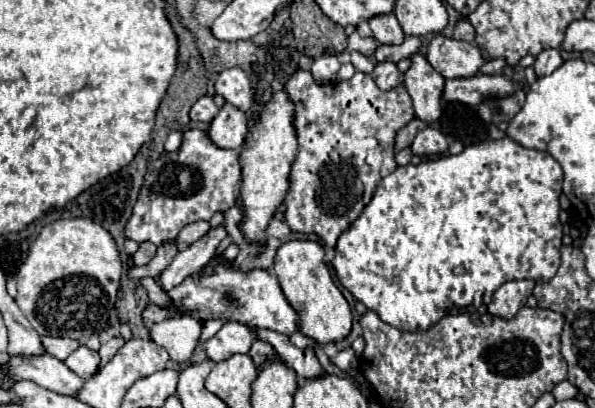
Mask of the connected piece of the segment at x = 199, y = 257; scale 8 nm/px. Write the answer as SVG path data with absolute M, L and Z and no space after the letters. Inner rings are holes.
M224 225L212 227L202 239L198 239L196 243L192 243L190 247L186 247L184 251L178 251L178 255L174 257L174 261L162 271L160 275L160 287L164 291L176 287L178 283L182 283L188 275L198 273L200 269L206 267L206 263L214 257L216 247L220 245L220 241L226 237L226 229Z

